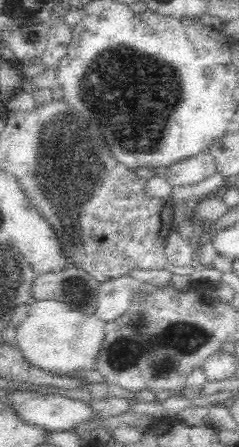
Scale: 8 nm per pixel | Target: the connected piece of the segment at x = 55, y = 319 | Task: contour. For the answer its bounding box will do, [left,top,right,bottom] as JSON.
[16,300,105,375]

